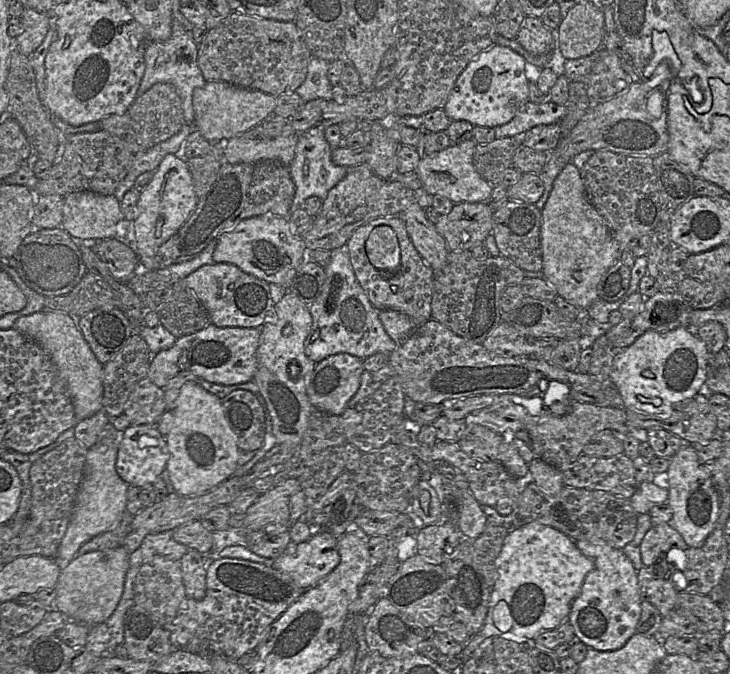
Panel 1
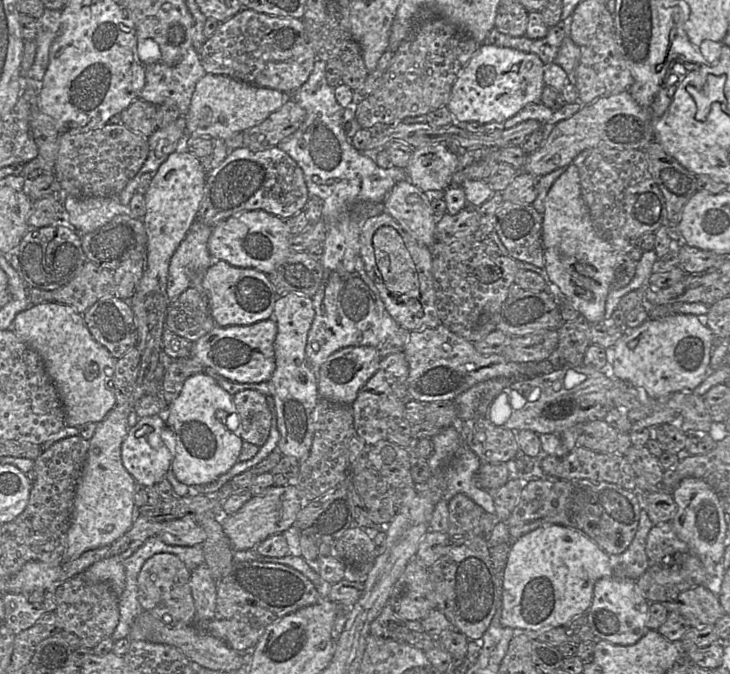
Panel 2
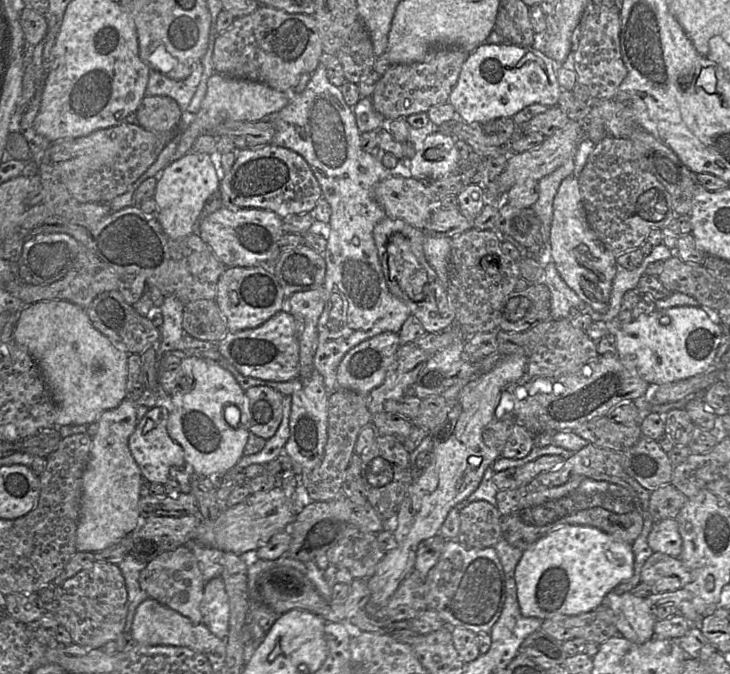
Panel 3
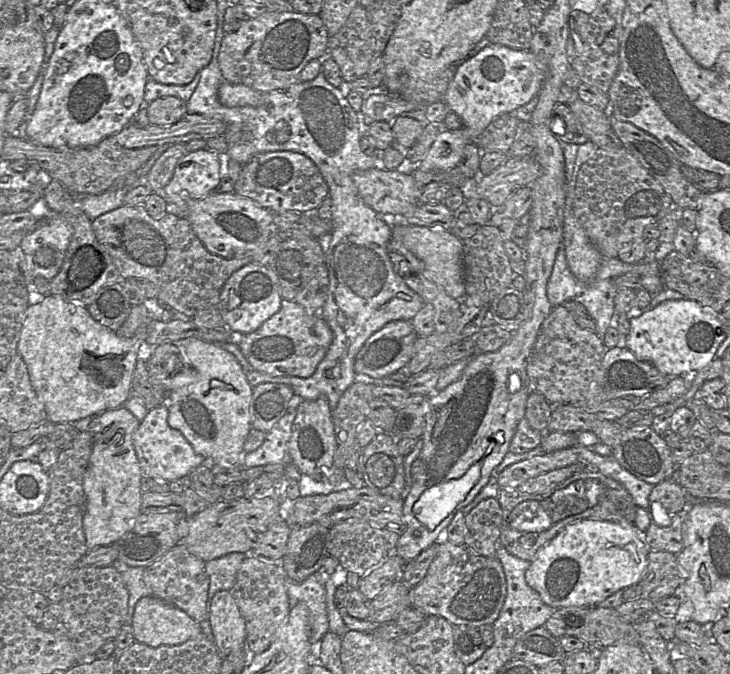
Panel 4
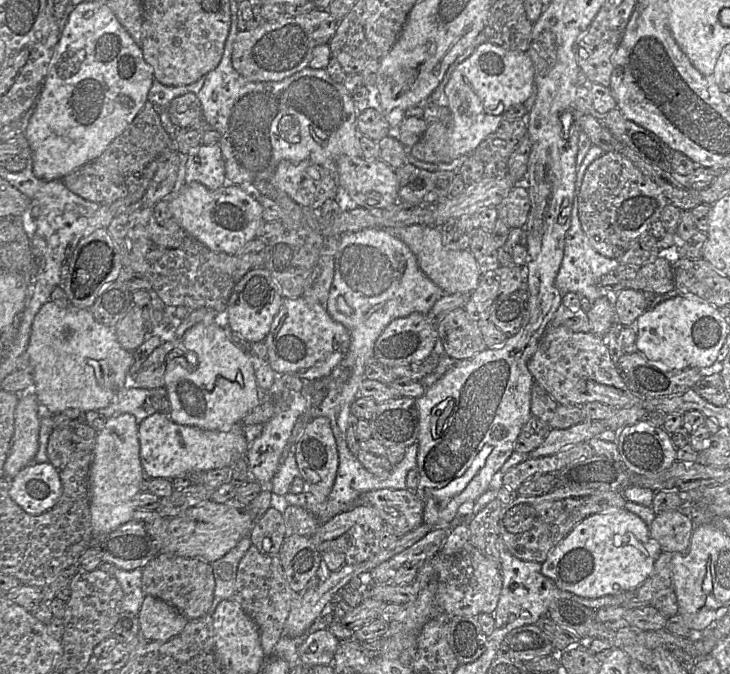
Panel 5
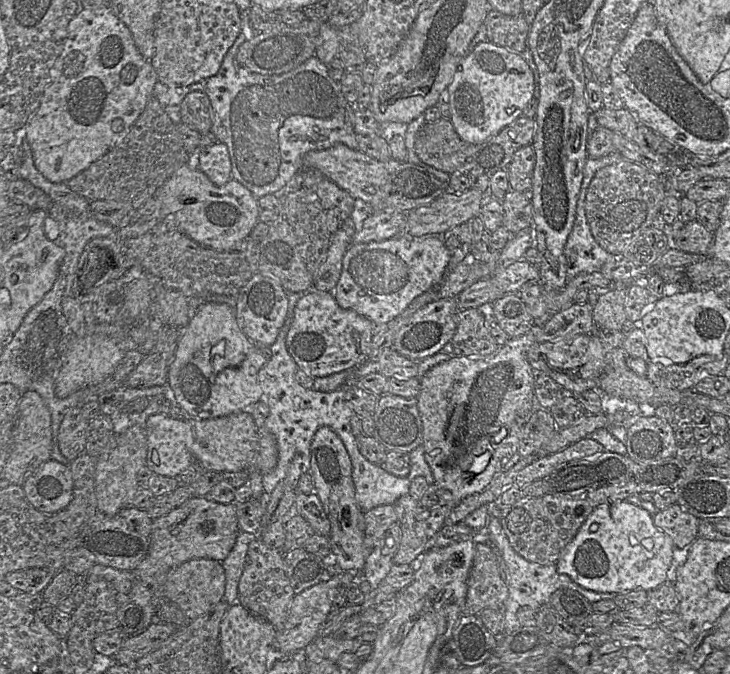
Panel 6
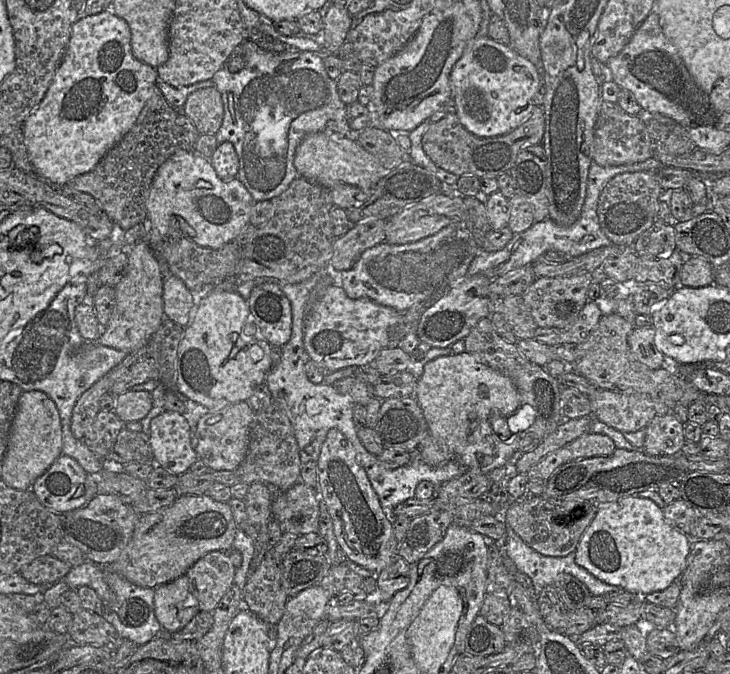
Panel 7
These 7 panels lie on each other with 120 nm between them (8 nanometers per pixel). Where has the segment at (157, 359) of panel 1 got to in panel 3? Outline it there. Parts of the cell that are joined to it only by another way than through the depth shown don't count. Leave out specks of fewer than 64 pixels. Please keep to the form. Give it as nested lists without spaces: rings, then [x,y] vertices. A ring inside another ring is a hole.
[[[283,309],[256,328],[228,331],[217,346],[222,357],[244,376],[275,382],[300,377],[297,322]]]

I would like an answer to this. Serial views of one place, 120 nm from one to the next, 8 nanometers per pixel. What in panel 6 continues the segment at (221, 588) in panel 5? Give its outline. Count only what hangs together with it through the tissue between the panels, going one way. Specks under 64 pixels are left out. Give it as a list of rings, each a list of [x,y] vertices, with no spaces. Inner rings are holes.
[[[239,531],[235,545],[229,555],[221,562],[226,577],[223,600],[229,605],[238,603],[238,586],[245,567],[249,543],[257,537],[258,535]]]

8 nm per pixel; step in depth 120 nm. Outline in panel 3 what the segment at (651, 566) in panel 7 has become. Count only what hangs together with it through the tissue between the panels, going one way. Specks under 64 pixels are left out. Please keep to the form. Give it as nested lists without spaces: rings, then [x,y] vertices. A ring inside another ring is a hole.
[[[589,525],[557,526],[523,551],[515,568],[517,599],[525,617],[574,616],[599,607],[605,596],[634,574],[631,544]]]

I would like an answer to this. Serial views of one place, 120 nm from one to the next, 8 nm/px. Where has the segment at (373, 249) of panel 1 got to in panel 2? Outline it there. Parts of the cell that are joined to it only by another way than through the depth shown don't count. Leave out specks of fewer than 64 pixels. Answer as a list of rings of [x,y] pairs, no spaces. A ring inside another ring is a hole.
[[[381,226],[372,242],[377,267],[391,295],[399,302],[419,298],[416,268],[398,231],[391,226]]]

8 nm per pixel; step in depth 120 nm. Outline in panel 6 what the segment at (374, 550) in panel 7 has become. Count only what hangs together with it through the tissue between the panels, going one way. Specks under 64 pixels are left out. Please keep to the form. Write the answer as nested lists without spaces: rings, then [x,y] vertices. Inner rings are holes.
[[[323,426],[315,433],[310,446],[314,492],[318,495],[331,523],[330,551],[337,557],[338,567],[346,573],[360,573],[368,556],[365,547],[365,517],[355,498],[352,462],[341,438],[333,429]]]

